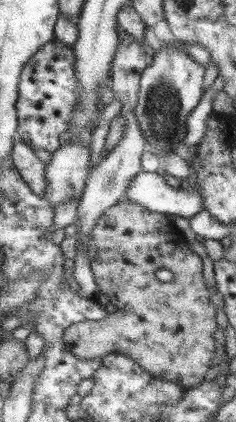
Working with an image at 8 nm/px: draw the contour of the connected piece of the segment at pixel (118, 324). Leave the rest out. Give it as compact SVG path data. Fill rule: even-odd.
M118 200L117 203L106 209L90 232L88 238L87 257L97 291L105 293L115 311L106 314L95 323L76 323L64 328L62 341L65 351L78 360L90 360L95 357L104 358L110 353L128 356L138 366L150 375L169 382L180 384L182 388L198 385L204 379L204 374L210 369L211 360L215 353L214 332L216 326L216 309L210 301L210 292L202 280L202 262L200 257L186 247L186 240L182 245L174 247L152 247L164 241L174 241L172 237L154 237L154 235L170 235L174 233L172 225L160 213L153 213L130 200ZM158 268L172 272L172 280L162 282L156 279L155 271Z

